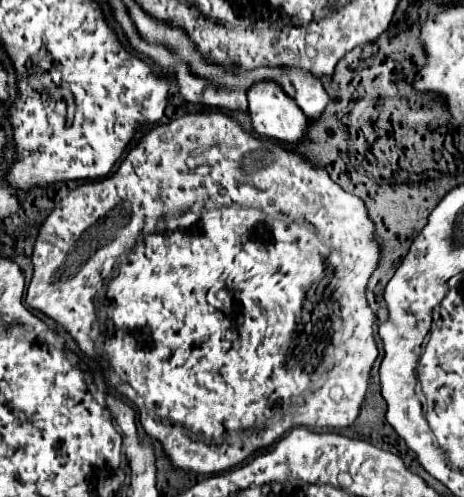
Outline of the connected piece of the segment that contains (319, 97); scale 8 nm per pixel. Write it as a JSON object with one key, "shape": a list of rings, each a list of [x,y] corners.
{"shape":[[[280,70],[280,88],[292,96],[292,100],[296,100],[308,120],[318,120],[330,102],[330,96],[322,88],[322,82],[302,70]]]}

